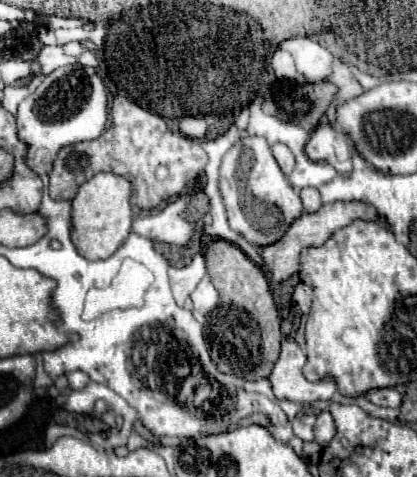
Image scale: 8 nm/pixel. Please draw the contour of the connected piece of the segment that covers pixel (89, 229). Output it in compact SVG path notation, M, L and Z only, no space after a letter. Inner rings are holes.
M98 173L90 181L82 183L72 197L72 241L78 253L86 259L110 257L122 241L130 235L132 211L130 211L132 185L114 173Z

